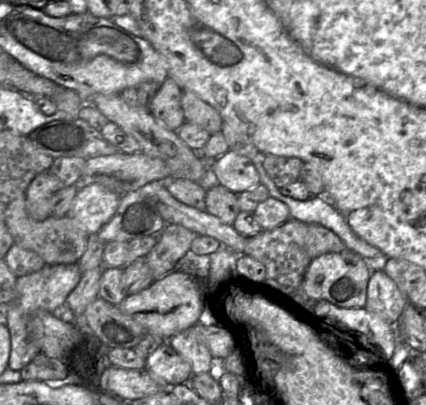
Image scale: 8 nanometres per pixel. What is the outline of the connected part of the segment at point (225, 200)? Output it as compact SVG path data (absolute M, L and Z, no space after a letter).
M218 183L207 187L205 208L207 213L231 226L241 212L238 206L238 195Z

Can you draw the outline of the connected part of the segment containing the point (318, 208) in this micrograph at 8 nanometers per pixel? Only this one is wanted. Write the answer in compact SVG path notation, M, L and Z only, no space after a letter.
M259 152L257 156L252 160L259 176L260 176L260 184L265 186L268 189L269 196L273 197L284 204L287 205L290 212L290 218L296 219L305 224L318 224L321 225L332 232L334 232L347 246L348 249L356 252L363 258L365 258L370 263L381 263L384 259L383 253L375 246L369 244L367 241L359 237L349 226L344 216L338 211L338 209L324 196L313 196L306 201L298 201L283 195L280 192L280 189L274 184L266 170L264 169L264 156L266 154L262 154Z

